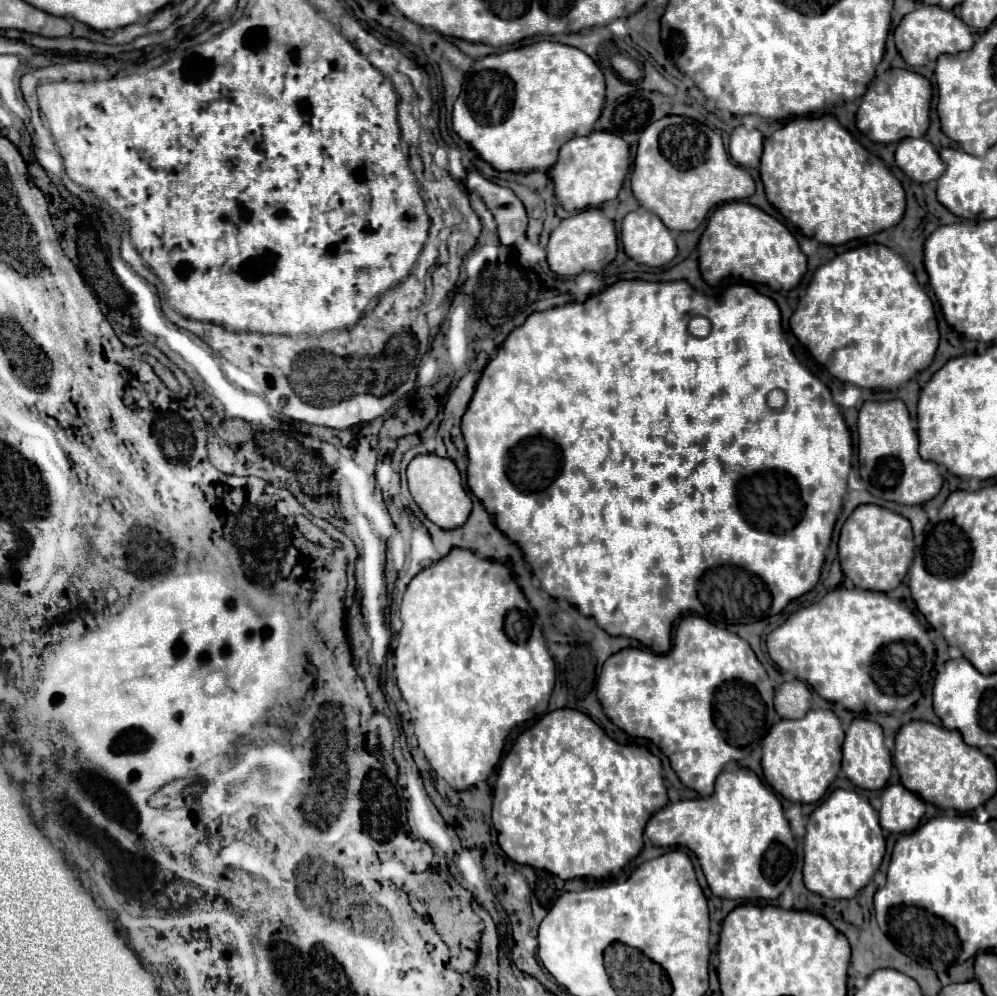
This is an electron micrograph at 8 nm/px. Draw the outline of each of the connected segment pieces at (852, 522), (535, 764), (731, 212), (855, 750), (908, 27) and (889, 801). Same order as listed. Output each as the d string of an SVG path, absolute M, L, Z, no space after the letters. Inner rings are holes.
M864 504L858 506L842 526L838 548L840 564L848 580L852 580L858 588L864 590L888 592L894 590L904 580L912 564L914 538L910 522L904 516L876 504Z
M560 708L560 710L552 710L548 714L544 714L534 726L530 726L526 732L522 732L514 746L510 748L510 752L506 754L506 758L500 764L500 772L498 772L498 782L494 788L494 810L492 810L492 818L494 818L494 828L498 832L498 844L500 848L506 852L506 856L518 864L528 864L532 868L542 868L548 870L552 874L562 880L570 880L570 878L596 878L598 880L612 881L622 872L622 868L640 852L642 848L642 834L644 834L644 826L648 822L648 818L664 808L668 804L668 796L666 796L666 786L662 780L662 764L660 758L656 758L652 752L648 752L646 748L640 746L622 746L618 742L614 742L612 738L606 736L606 732L594 724L586 714L582 714L580 710L572 710L572 708Z
M748 202L718 205L708 218L698 252L700 272L710 286L716 286L724 278L734 278L746 284L768 284L772 290L792 290L806 274L806 256L790 230Z
M854 720L846 732L846 740L842 746L842 770L852 784L864 790L880 790L890 774L892 774L892 756L884 746L882 726L870 720Z
M918 6L914 12L906 14L898 28L894 30L894 40L896 48L902 54L904 62L910 66L926 66L930 62L936 62L940 54L954 54L962 50L970 50L974 46L972 32L962 20L940 6Z
M902 784L886 786L882 792L880 824L886 832L912 832L924 816L926 804Z

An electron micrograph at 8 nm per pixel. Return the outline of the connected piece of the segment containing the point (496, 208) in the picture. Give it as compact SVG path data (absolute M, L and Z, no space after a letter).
M476 170L468 172L466 188L474 190L484 200L488 210L494 214L494 220L498 224L498 236L504 246L512 246L518 238L526 234L528 218L526 218L524 204L510 188L486 180Z

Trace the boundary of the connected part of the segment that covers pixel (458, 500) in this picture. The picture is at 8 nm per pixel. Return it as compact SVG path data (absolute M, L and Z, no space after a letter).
M418 454L408 464L406 474L408 474L410 492L416 504L434 524L438 524L440 528L458 528L468 520L472 510L472 500L462 488L460 472L450 458L440 458L436 454Z

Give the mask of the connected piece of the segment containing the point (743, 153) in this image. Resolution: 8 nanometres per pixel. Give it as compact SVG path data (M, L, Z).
M744 126L734 128L728 144L728 153L732 160L746 168L758 168L762 156L764 136L758 130L746 130Z

